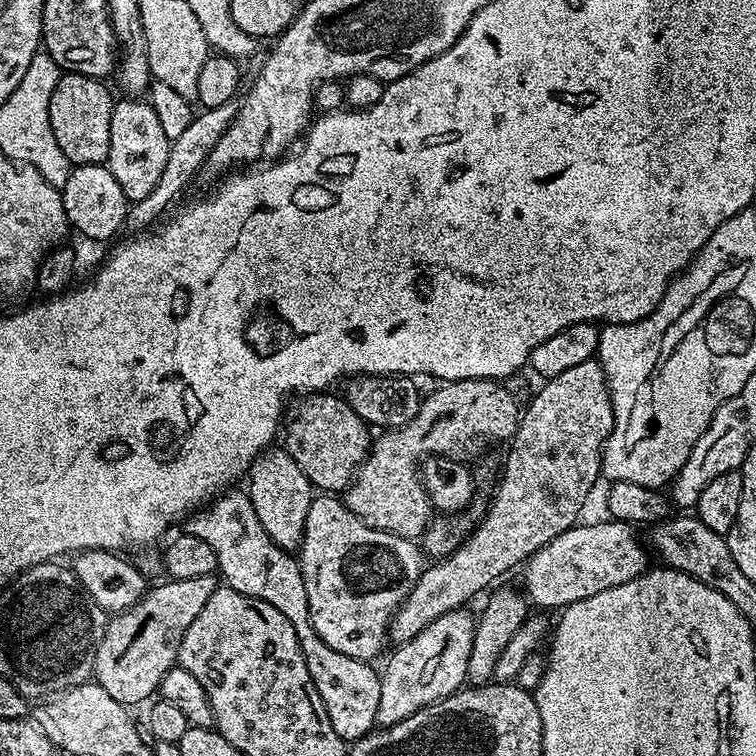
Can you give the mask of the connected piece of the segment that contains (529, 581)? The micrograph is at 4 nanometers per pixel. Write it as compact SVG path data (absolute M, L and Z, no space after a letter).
M604 518L601 524L580 522L558 534L554 542L542 546L542 550L535 552L523 565L522 588L527 599L540 610L563 610L574 602L582 602L582 598L594 598L594 594L610 590L610 586L622 586L622 582L638 578L649 564L636 532L631 524Z

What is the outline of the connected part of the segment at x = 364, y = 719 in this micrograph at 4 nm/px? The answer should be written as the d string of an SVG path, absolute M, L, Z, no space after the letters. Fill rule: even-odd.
M236 490L217 495L207 506L191 513L183 521L183 531L202 538L214 550L219 575L222 580L224 575L223 583L227 587L238 590L238 594L270 602L270 606L294 626L294 634L298 634L300 649L306 658L306 670L310 670L310 678L314 678L314 686L318 686L318 694L322 694L322 706L326 706L326 714L330 714L330 726L334 726L338 738L346 742L361 740L377 727L380 672L372 669L369 661L350 658L350 654L333 650L318 638L310 622L306 582L300 573L299 559L276 545L270 534L262 530L262 522L258 522L258 514L254 514L247 491L232 491Z

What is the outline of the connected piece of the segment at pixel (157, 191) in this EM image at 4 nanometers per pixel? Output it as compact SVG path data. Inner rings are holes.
M237 99L231 100L197 113L190 124L186 126L185 133L179 134L178 138L169 143L166 156L165 169L158 178L158 183L146 198L135 200L129 205L127 217L124 219L123 229L129 235L137 235L147 231L151 224L176 198L176 196L191 182L196 172L207 163L209 151L217 145L218 139L229 128L230 122L236 117L239 108Z

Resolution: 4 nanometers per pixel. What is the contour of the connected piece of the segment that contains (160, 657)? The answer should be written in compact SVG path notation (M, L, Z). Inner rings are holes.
M215 575L182 578L181 580L165 579L165 584L160 584L157 588L149 587L145 591L144 597L134 606L130 606L125 612L115 613L105 623L104 636L100 640L100 645L96 648L96 667L94 669L94 680L106 690L107 694L117 700L122 705L133 706L140 704L143 700L151 701L157 695L162 678L177 667L178 646L182 642L182 634L190 630L190 622L198 618L198 613L202 611L202 606L210 602L210 594L218 586Z

